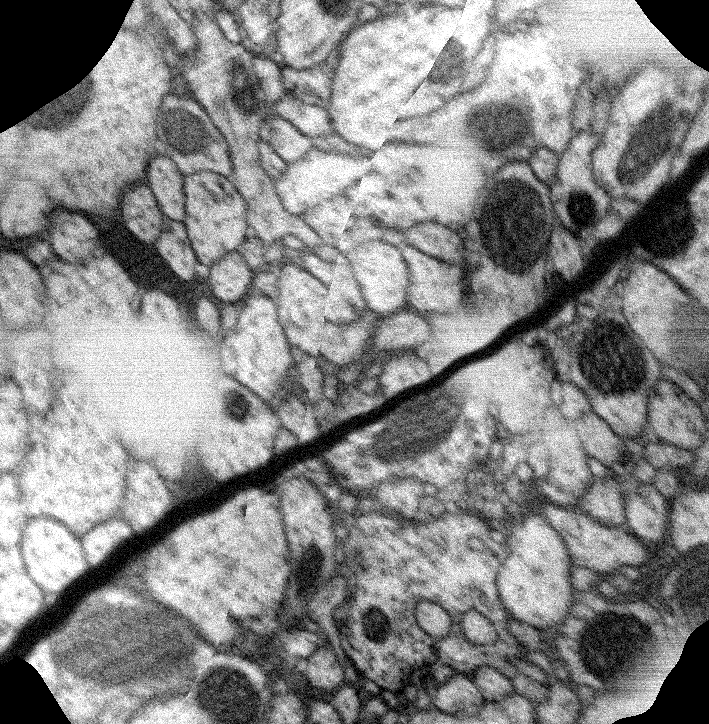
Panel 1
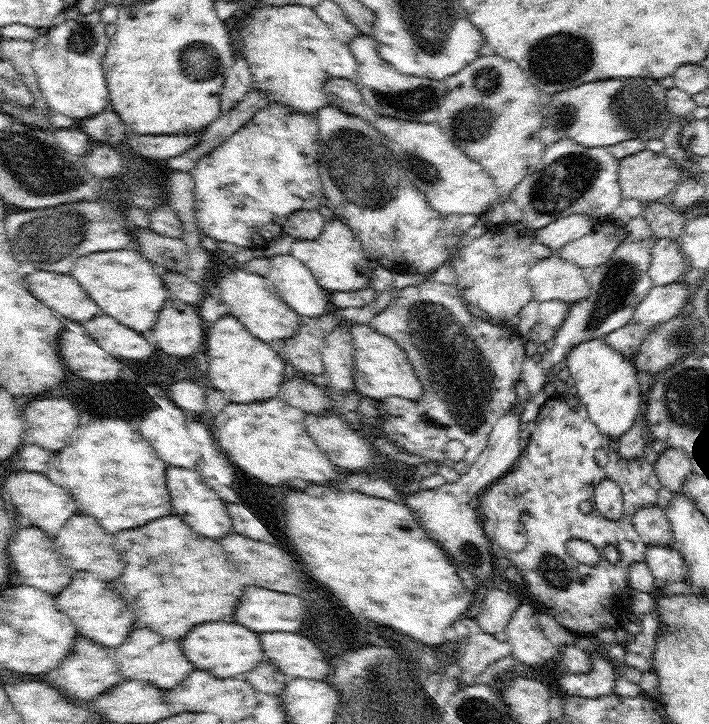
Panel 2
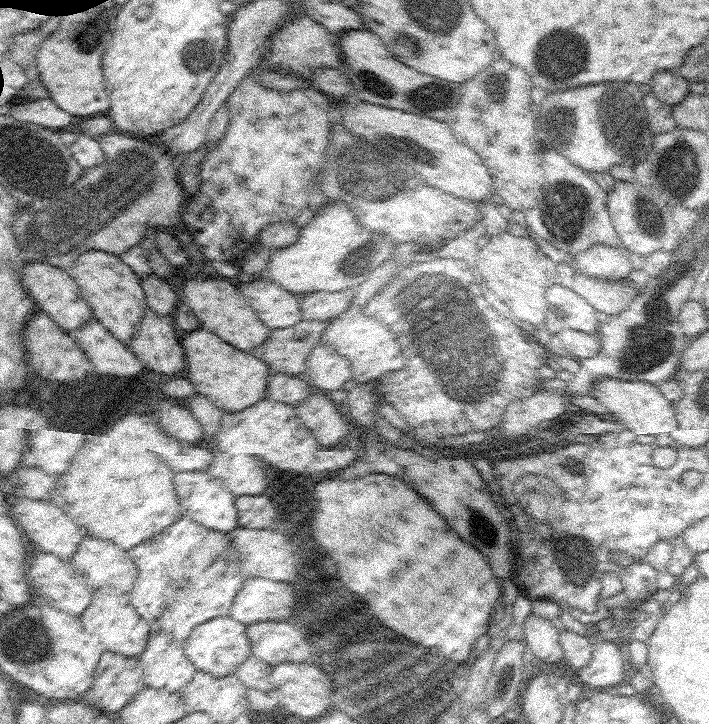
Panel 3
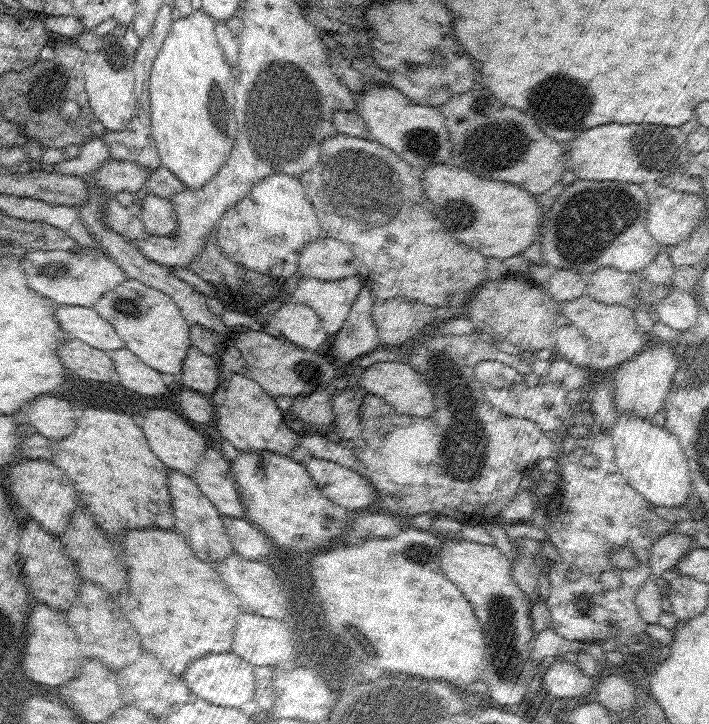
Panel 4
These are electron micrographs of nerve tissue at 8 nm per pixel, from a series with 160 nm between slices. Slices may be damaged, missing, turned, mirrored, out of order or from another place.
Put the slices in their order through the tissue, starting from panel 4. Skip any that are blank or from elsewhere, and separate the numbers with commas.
4, 1, 2, 3

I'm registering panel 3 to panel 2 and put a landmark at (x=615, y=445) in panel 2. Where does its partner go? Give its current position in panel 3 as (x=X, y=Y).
(x=693, y=472)

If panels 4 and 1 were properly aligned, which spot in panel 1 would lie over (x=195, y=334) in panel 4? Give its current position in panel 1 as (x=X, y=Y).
(x=247, y=255)

